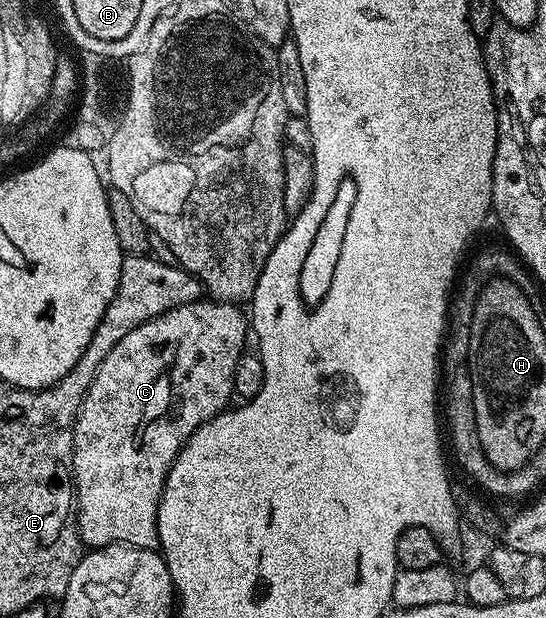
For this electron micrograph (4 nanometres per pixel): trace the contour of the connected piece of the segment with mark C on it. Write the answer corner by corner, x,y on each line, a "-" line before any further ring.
204,297
194,303
184,303
180,307
162,313
157,319
138,325
138,329
130,329
110,353
106,353
106,361
98,365
98,373
90,385
76,416
76,427
72,430
72,478
74,480
74,511
76,526
80,532
80,541
85,548
105,547
107,543
133,543
136,547
159,548
158,541
158,505
164,492
164,482
172,463
184,448
189,439
206,421
213,419
229,406
228,398
233,398
234,369
238,365
238,357
245,354
244,342
250,339
250,323
240,312
241,308
234,303
222,303

